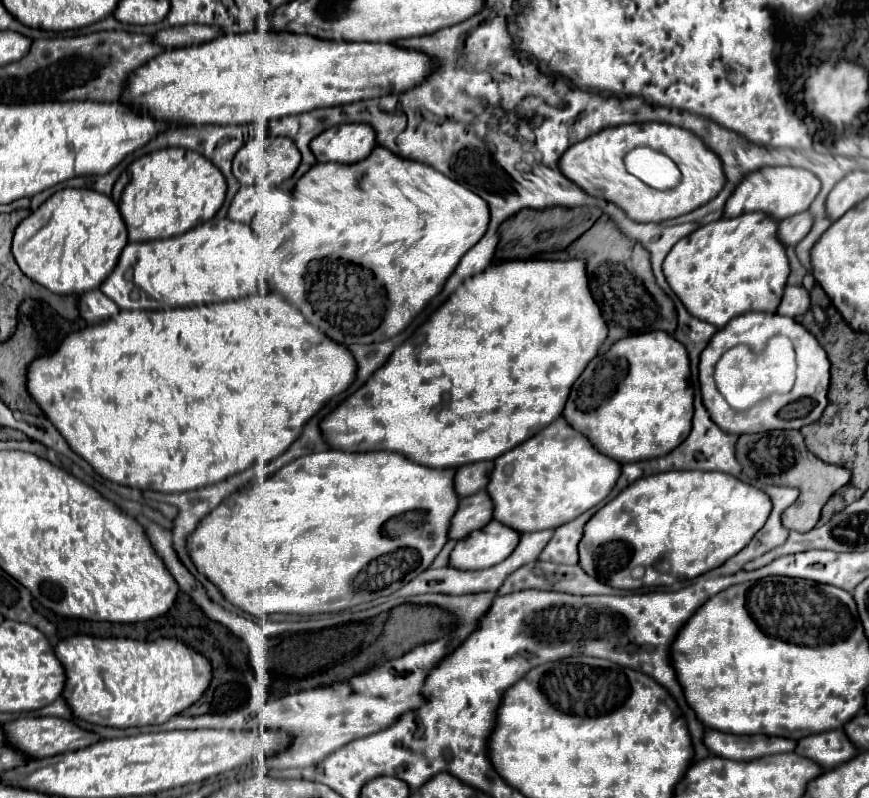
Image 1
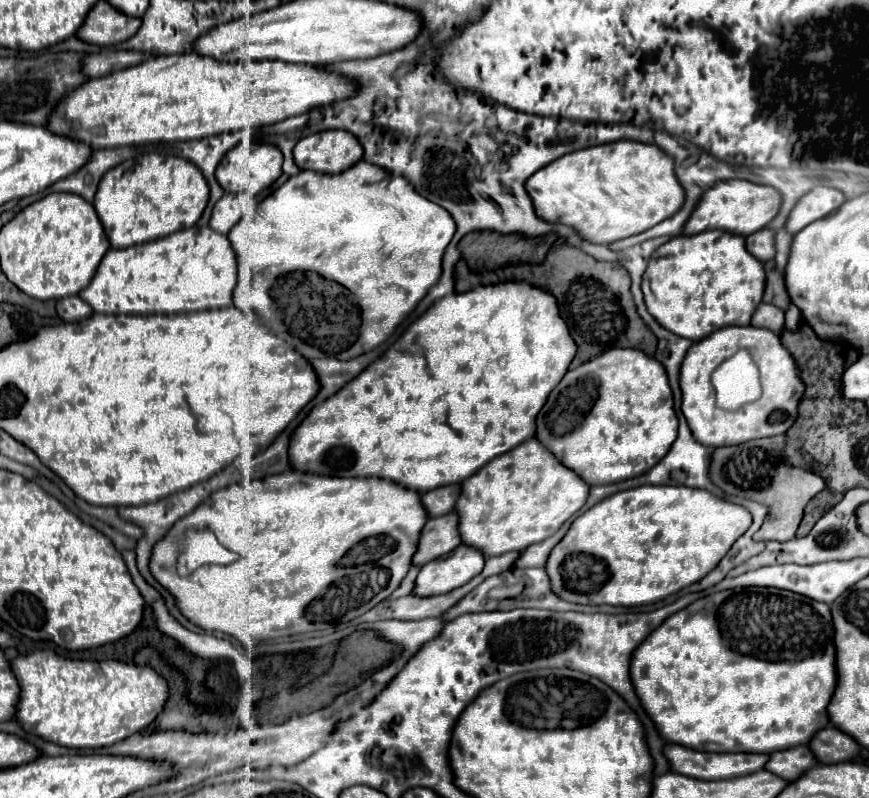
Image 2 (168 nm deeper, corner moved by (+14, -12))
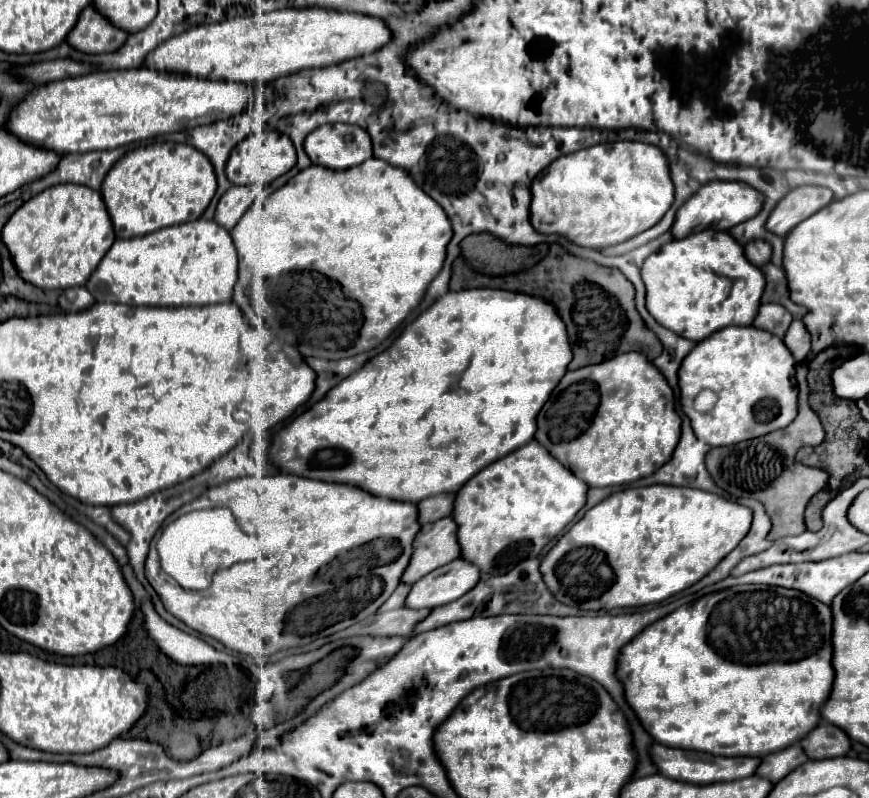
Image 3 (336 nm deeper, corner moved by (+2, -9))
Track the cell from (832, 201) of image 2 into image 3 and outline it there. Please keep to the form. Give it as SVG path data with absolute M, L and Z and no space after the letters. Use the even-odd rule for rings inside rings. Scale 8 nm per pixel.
M795 187L775 205L765 227L775 235L785 237L797 223L811 217L831 201L833 193L825 187Z

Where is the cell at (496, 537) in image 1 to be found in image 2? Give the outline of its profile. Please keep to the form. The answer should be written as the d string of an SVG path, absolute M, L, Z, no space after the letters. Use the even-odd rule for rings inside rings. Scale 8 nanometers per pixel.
M461 544L449 556L431 560L421 568L415 580L415 592L425 592L425 596L449 592L469 582L473 576L481 574L483 566L485 566L483 552L467 544Z

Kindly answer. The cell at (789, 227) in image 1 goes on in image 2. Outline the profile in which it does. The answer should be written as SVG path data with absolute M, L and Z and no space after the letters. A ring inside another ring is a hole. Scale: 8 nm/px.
M761 230L761 232L755 232L753 236L747 236L745 238L745 244L747 244L747 250L761 262L767 262L775 256L775 232L773 230Z

